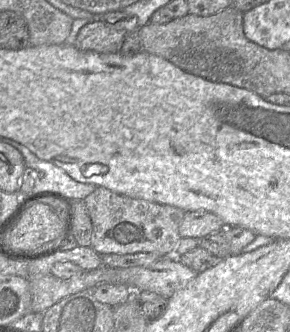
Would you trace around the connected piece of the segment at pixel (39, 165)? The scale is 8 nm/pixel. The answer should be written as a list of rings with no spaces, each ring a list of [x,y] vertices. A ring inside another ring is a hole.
[[[19,143],[18,150],[26,167],[35,170],[38,174],[32,192],[35,194],[53,193],[72,200],[84,200],[97,186],[82,183],[72,179],[61,168],[54,164],[39,159],[27,147]]]

